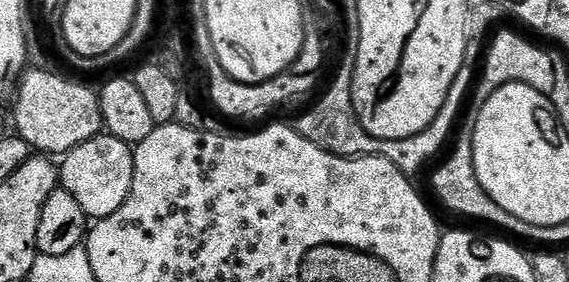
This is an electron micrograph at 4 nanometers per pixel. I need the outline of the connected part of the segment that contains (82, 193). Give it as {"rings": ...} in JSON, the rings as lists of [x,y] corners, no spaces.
{"rings":[[[103,132],[64,155],[60,162],[60,186],[76,196],[87,219],[107,218],[120,208],[120,204],[124,204],[124,200],[128,200],[133,171],[134,151],[131,143],[116,140],[116,136]]]}

